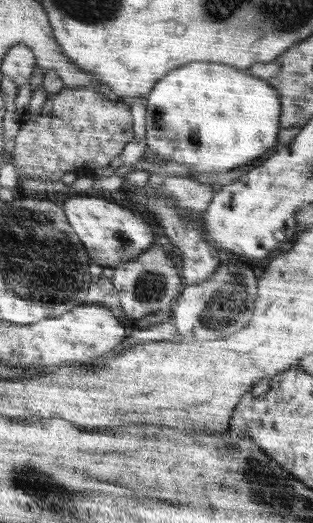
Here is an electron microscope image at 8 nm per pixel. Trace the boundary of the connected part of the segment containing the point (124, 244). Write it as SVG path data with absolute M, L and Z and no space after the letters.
M75 195L67 199L63 206L66 208L71 225L81 236L83 243L86 243L90 256L103 268L115 268L127 263L153 245L155 239L153 227L144 217L139 217L139 213L125 209L113 200L101 196Z

